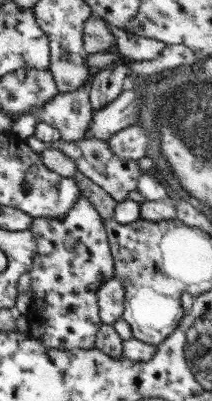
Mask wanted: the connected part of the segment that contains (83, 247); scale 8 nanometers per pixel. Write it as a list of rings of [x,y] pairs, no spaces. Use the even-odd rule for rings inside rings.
[[[79,195],[77,201],[73,204],[73,207],[62,216],[58,216],[56,219],[52,218],[32,218],[30,223],[30,234],[35,238],[35,256],[33,256],[31,267],[28,271],[30,277],[29,292],[32,297],[32,305],[29,312],[26,314],[26,323],[28,327],[27,334],[39,340],[45,347],[60,348],[61,351],[69,351],[70,348],[74,349],[89,349],[94,347],[95,334],[98,327],[101,324],[101,320],[98,316],[97,296],[96,291],[102,283],[105,283],[109,278],[113,277],[113,257],[109,252],[107,244],[107,238],[105,237],[105,230],[103,230],[100,215],[93,209],[91,202],[86,197]]]

